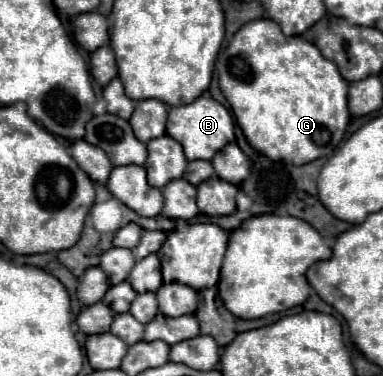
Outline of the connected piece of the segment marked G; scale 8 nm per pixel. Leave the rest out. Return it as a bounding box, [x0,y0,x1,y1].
[216,19,348,165]

